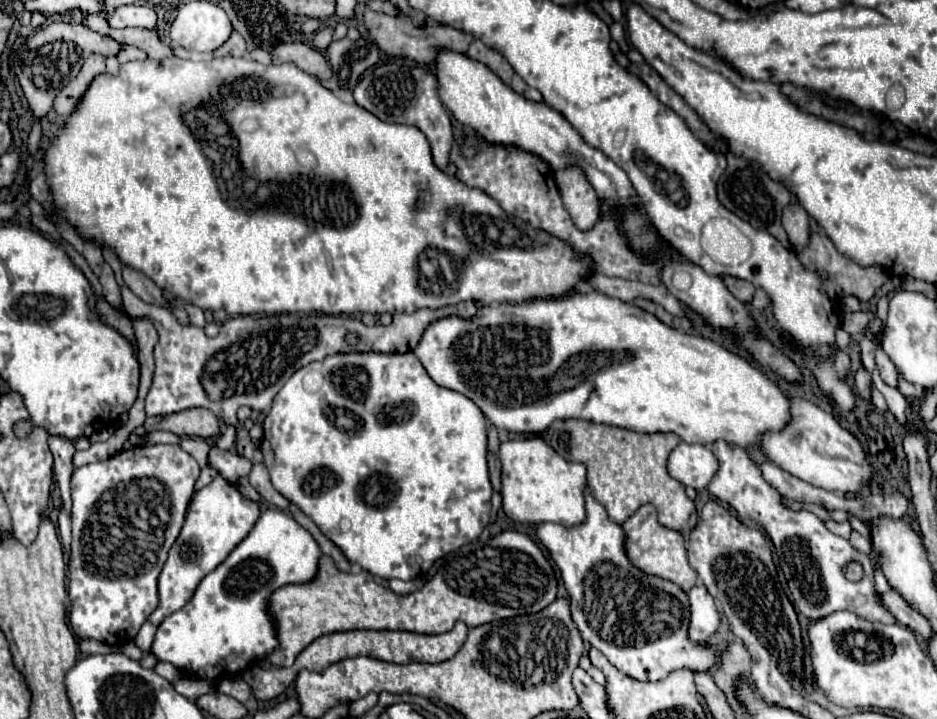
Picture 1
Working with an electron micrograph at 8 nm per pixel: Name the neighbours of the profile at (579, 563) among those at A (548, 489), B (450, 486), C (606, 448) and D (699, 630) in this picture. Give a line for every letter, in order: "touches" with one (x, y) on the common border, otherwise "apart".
A: touches (570, 526)
B: apart
C: touches (603, 508)
D: touches (689, 622)

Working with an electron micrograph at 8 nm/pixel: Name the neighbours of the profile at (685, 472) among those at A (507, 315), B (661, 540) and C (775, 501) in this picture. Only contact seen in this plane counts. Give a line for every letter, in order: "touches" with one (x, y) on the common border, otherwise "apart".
A: touches (695, 443)
B: apart
C: touches (718, 465)

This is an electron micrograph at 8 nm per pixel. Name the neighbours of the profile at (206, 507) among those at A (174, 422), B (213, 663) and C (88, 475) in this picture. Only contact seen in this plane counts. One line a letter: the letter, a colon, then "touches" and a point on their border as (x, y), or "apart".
A: apart
B: touches (213, 569)
C: touches (163, 565)

